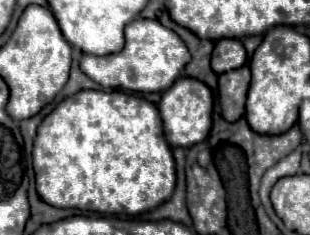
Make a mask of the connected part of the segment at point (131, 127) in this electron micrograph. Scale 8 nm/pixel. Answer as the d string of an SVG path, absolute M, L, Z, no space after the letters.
M81 90L43 118L33 146L33 170L39 196L55 208L79 208L101 214L135 216L169 200L175 188L175 160L163 136L155 104L121 90Z

